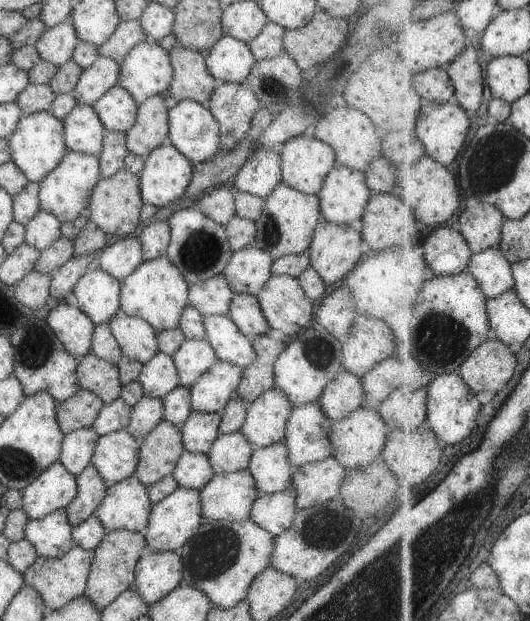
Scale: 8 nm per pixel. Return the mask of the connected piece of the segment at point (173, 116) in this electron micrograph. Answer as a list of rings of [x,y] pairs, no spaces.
[[[191,99],[176,102],[167,111],[171,145],[191,164],[210,160],[218,147],[218,124],[202,104]]]

